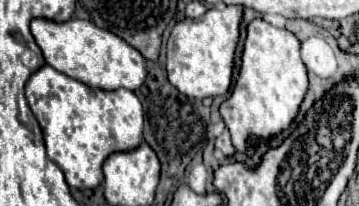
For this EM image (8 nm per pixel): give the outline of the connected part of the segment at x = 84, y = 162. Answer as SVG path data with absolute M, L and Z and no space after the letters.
M43 65L29 77L25 95L43 129L47 155L59 165L69 187L97 187L103 181L103 161L115 149L129 151L143 141L143 107L129 89L93 89L59 73L51 65Z

